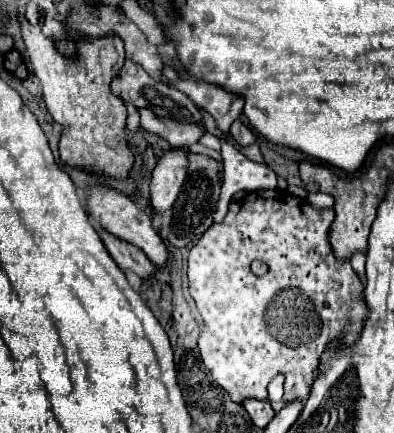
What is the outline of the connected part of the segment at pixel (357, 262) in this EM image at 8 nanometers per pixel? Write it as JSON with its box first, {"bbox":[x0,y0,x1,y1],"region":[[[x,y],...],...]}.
{"bbox":[351,251,366,285],"region":[[[361,251],[355,253],[351,260],[351,265],[354,271],[359,275],[363,285],[366,285],[366,275],[365,275],[365,263],[366,263],[366,254],[362,254]]]}

